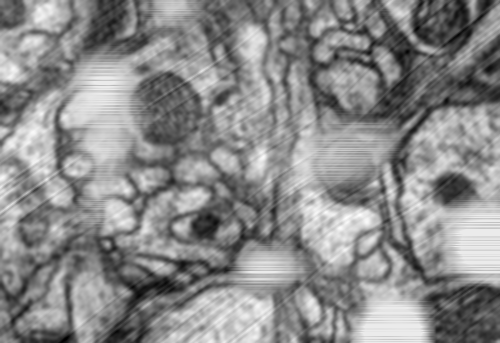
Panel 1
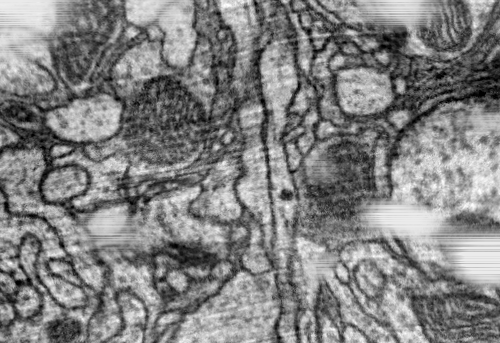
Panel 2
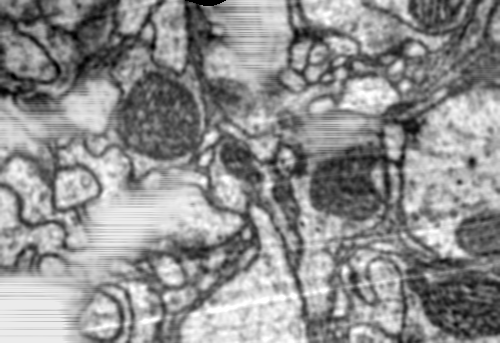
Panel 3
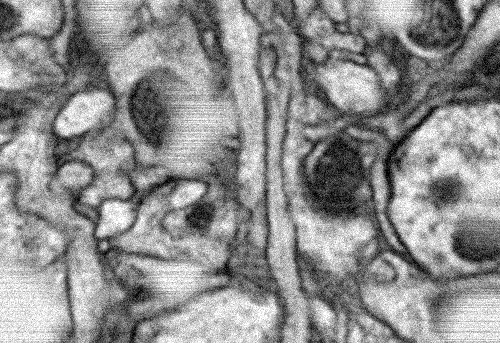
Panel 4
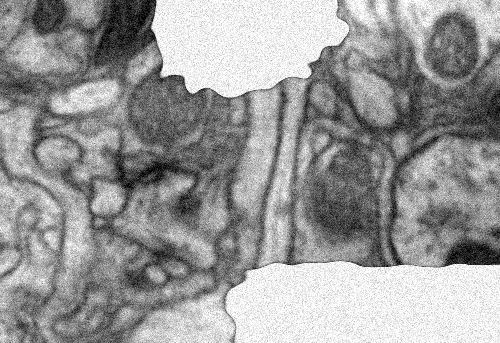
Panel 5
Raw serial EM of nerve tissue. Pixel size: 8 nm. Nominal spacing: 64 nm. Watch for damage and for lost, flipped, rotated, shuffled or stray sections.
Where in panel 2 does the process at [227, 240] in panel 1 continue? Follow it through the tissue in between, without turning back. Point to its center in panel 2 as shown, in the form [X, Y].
[218, 203]

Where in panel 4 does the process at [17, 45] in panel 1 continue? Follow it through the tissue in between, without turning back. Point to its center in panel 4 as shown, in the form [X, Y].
[34, 54]

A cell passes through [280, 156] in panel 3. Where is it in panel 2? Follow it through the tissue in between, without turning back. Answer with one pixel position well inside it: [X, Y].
[295, 159]

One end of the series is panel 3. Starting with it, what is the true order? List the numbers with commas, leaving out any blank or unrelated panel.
3, 2, 5, 4, 1

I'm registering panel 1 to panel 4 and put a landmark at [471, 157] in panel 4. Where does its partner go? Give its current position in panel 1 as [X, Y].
[469, 157]

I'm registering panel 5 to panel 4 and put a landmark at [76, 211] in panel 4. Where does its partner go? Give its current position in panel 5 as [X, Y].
[70, 182]

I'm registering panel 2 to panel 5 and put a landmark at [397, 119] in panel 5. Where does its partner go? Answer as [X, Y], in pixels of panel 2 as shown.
[390, 100]

